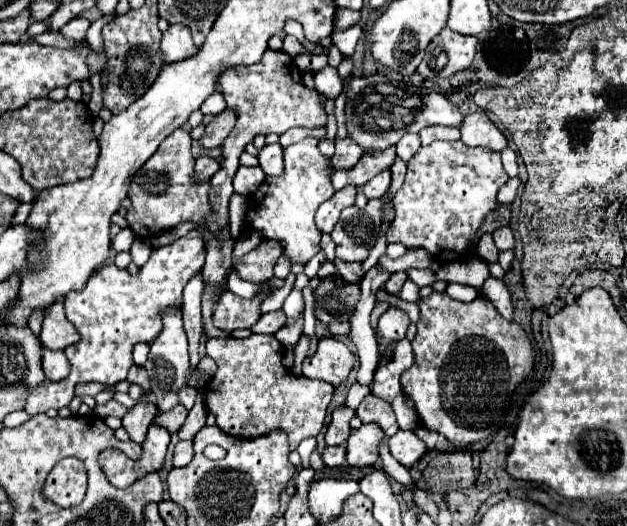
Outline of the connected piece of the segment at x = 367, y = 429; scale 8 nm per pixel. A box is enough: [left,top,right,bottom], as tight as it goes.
[346,423,384,467]

